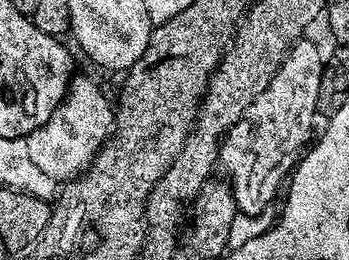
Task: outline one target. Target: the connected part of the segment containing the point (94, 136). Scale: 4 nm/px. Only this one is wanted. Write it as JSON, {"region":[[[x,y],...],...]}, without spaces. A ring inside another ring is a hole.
{"region":[[[73,77],[61,105],[40,128],[26,135],[28,160],[51,180],[73,180],[94,160],[102,143],[111,137],[115,107],[102,95],[102,90],[88,78]]]}

